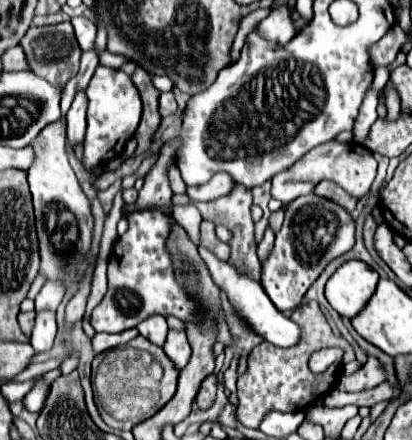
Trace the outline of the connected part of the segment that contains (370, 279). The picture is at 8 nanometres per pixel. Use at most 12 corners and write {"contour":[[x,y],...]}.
{"contour":[[360,260],[344,262],[326,282],[340,316],[356,316],[378,284]]}

